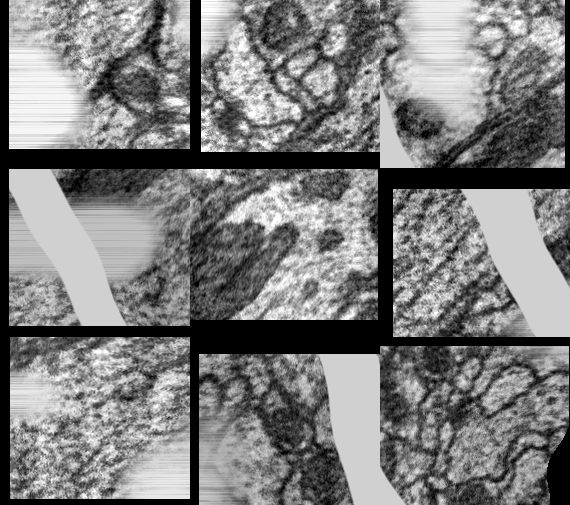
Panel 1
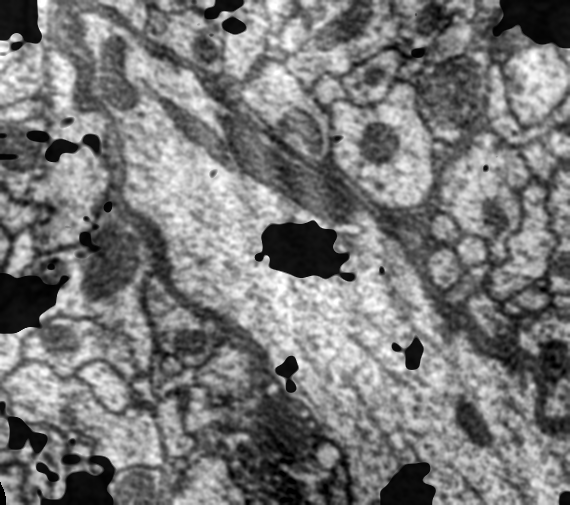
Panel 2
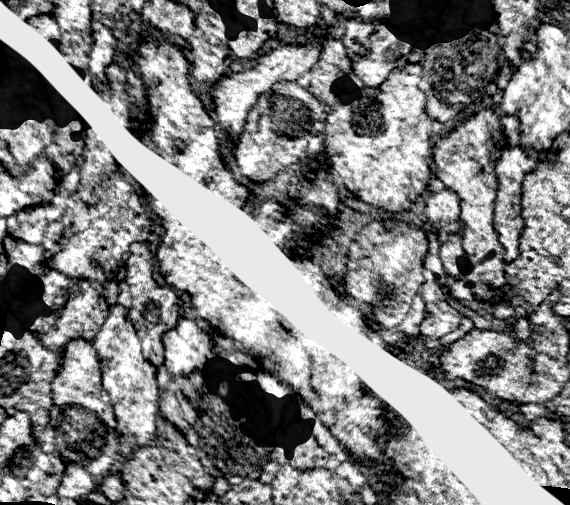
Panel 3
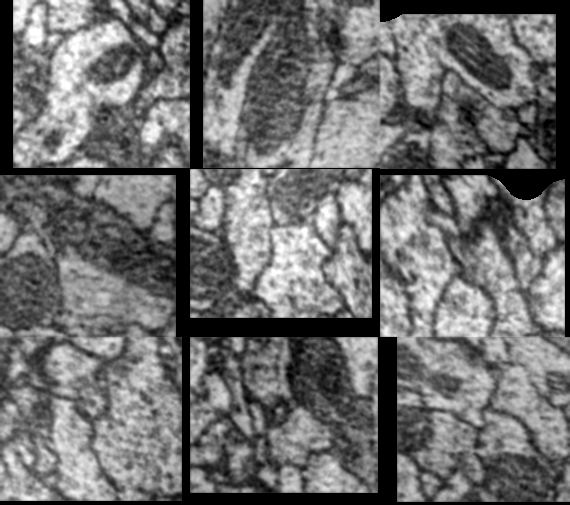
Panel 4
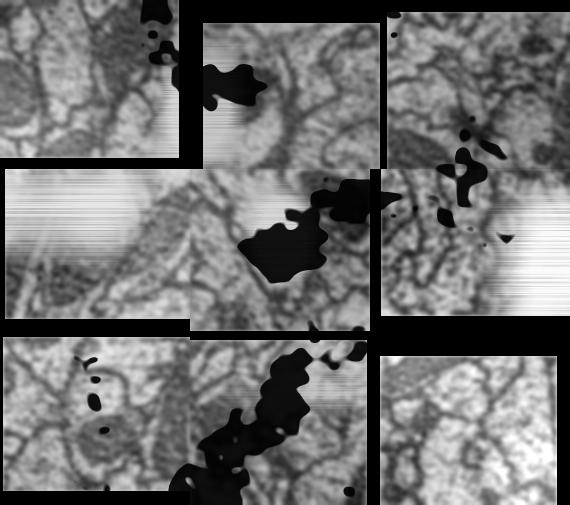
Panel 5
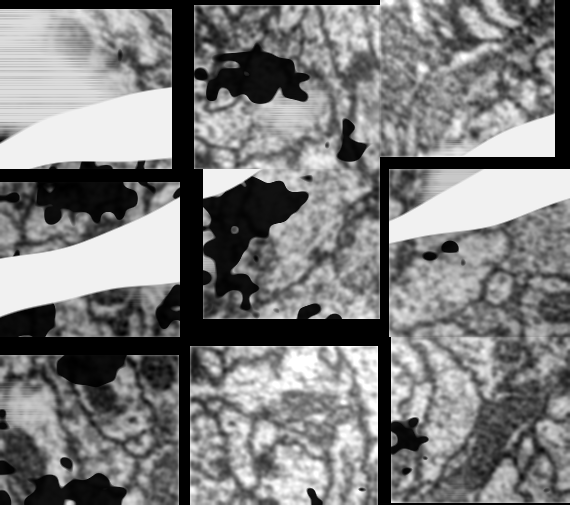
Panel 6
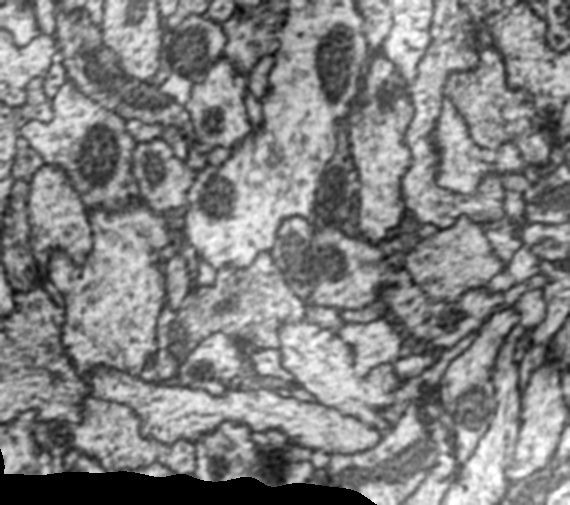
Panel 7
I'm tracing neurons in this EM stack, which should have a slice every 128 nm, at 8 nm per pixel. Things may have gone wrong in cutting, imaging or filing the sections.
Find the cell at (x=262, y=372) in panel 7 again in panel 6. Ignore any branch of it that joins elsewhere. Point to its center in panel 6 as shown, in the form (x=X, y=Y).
(x=501, y=289)

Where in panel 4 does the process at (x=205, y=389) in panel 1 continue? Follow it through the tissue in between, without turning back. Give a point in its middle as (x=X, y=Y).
(x=357, y=200)

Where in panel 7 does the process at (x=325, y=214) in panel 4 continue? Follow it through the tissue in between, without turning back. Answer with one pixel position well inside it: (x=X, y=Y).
(x=54, y=75)

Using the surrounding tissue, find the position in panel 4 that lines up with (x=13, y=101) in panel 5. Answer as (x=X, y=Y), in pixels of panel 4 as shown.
(x=198, y=278)

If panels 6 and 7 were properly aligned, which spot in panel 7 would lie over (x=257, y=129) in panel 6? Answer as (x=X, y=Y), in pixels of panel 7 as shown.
(x=517, y=90)

